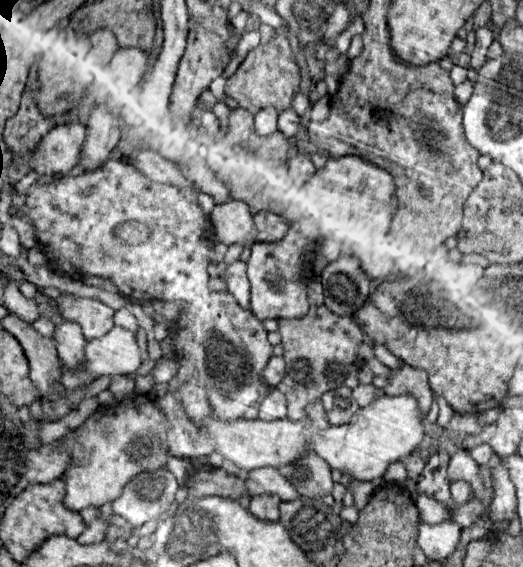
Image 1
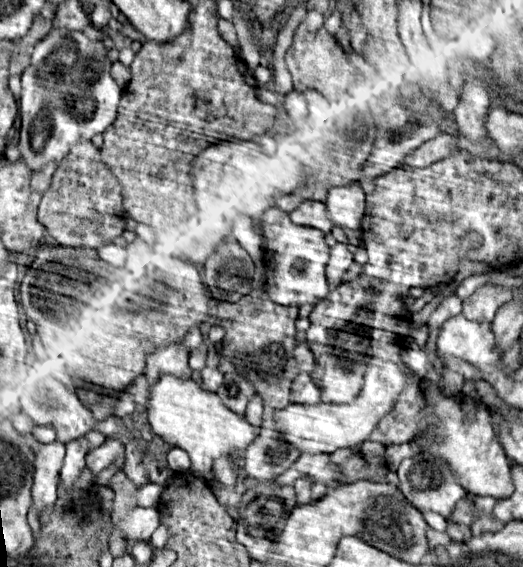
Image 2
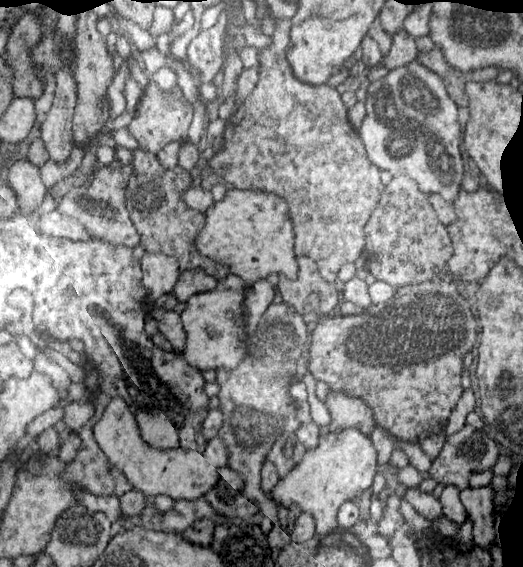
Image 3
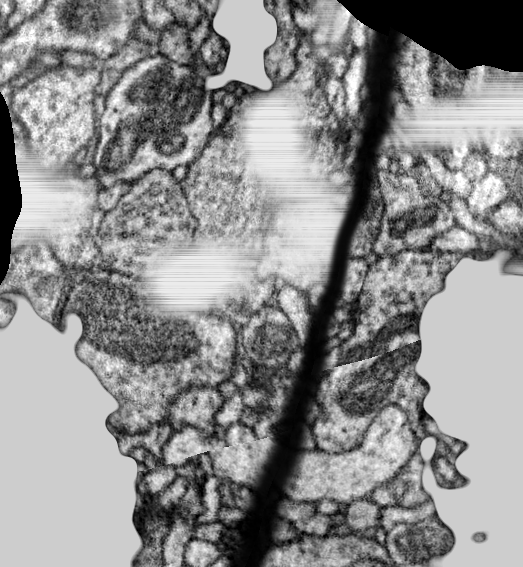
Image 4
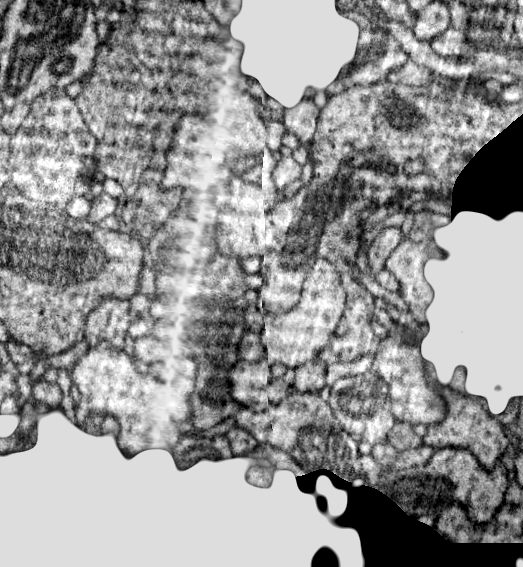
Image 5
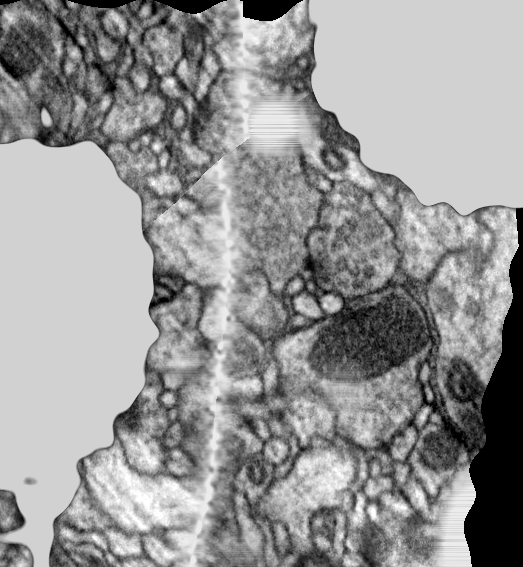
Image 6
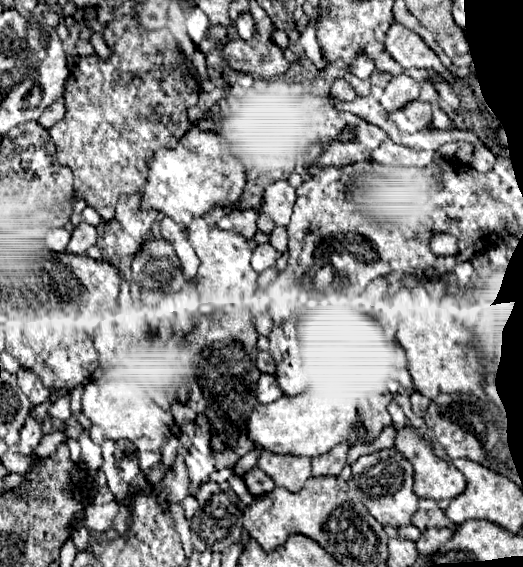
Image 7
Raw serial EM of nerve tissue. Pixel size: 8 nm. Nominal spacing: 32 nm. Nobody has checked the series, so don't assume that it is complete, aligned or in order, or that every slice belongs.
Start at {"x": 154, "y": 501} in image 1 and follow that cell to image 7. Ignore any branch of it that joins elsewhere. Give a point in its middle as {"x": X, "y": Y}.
{"x": 384, "y": 481}

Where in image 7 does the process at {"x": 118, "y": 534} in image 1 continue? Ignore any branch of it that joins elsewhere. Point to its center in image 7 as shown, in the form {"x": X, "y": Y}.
{"x": 430, "y": 517}

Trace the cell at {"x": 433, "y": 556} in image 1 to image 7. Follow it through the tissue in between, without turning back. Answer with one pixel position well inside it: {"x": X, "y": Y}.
{"x": 99, "y": 518}

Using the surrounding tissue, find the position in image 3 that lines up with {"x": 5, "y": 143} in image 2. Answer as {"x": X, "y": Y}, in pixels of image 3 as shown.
{"x": 479, "y": 175}

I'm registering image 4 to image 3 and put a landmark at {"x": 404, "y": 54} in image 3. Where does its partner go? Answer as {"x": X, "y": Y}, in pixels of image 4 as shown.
{"x": 171, "y": 50}

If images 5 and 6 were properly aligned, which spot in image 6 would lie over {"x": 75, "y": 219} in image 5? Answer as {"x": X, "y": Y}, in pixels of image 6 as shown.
{"x": 335, "y": 315}

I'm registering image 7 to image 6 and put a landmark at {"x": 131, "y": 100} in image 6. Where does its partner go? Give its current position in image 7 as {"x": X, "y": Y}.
{"x": 256, "y": 42}

